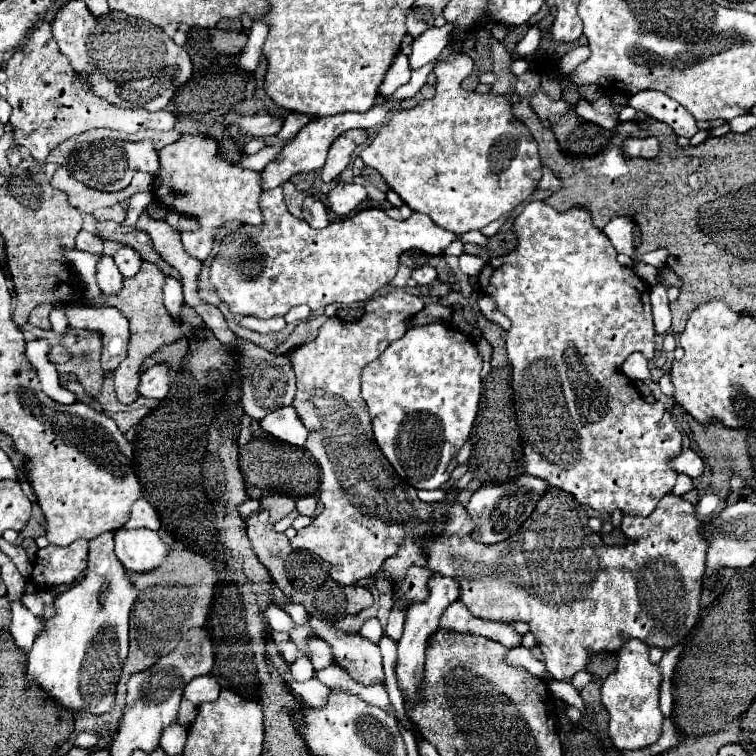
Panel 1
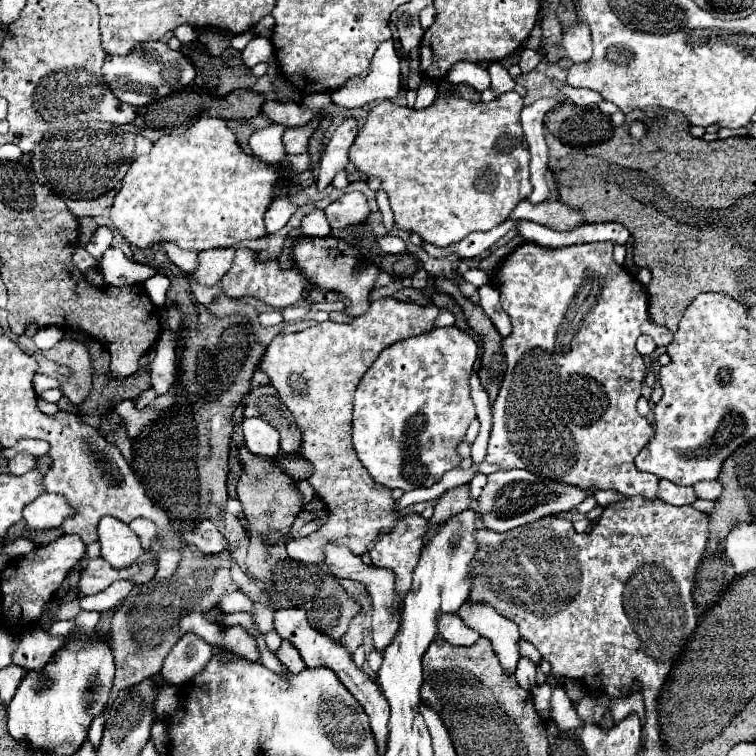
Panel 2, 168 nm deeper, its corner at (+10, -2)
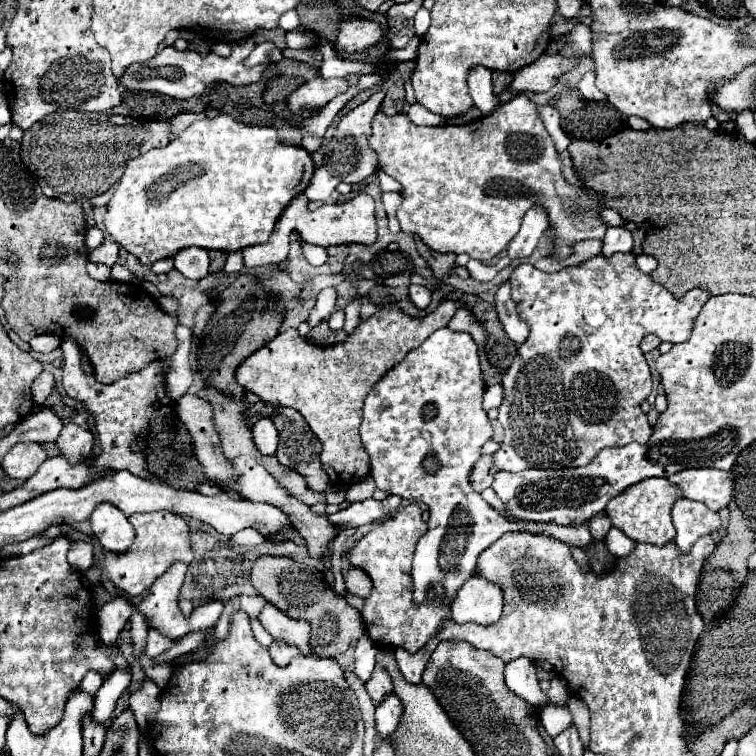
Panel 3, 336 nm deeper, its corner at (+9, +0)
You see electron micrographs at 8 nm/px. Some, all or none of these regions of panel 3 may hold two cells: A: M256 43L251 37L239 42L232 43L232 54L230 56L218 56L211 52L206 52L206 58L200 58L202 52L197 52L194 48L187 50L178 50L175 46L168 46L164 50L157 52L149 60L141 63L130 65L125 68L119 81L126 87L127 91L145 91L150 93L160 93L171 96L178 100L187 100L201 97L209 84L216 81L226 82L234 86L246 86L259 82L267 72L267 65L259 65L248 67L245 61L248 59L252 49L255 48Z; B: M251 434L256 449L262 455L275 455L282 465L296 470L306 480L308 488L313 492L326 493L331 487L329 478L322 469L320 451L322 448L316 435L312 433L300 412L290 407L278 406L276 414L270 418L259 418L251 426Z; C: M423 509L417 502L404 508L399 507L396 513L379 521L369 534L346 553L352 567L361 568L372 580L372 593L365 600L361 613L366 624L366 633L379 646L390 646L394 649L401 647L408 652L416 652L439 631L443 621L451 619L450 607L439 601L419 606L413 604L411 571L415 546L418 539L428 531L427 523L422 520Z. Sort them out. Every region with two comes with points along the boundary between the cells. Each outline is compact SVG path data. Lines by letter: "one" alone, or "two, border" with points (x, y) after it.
A: one
B: two, border (268, 419), (273, 423), (277, 432), (278, 440), (275, 454)
C: one

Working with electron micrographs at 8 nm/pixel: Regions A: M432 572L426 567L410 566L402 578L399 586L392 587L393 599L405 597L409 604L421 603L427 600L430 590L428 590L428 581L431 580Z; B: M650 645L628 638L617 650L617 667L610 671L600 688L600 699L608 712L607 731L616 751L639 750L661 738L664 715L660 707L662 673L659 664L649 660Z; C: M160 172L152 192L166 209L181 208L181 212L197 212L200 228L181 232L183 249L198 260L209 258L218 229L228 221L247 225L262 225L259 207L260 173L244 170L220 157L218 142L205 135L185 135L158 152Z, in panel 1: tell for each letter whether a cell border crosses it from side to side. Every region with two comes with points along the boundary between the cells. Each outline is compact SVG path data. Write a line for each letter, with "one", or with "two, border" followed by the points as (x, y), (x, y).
A: one
B: one
C: one

